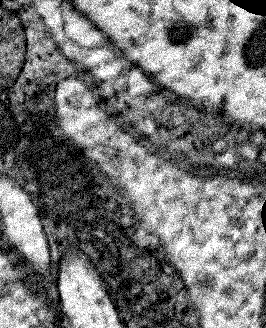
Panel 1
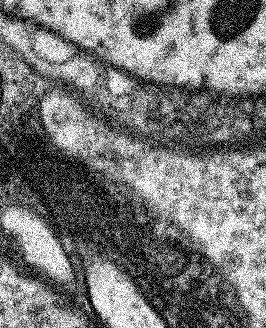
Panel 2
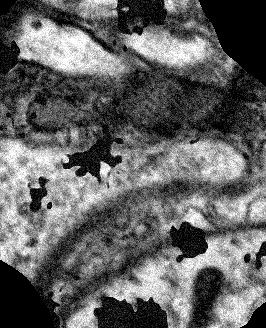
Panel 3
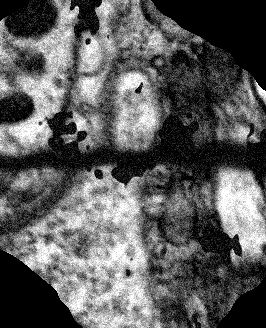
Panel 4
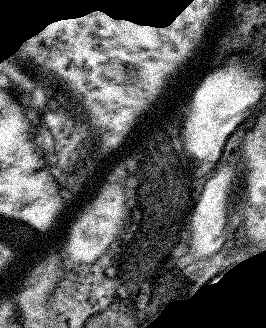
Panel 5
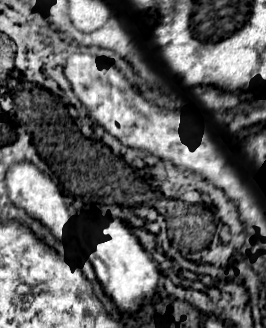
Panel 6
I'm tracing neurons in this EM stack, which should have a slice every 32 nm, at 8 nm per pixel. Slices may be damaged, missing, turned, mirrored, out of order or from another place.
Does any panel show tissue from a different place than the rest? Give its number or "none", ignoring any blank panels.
none

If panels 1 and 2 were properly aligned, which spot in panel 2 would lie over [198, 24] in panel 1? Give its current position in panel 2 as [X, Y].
[161, 12]

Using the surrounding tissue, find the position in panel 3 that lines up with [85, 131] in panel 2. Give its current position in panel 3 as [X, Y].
[191, 161]

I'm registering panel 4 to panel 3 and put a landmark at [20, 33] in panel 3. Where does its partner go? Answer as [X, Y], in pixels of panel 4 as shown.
[257, 266]

